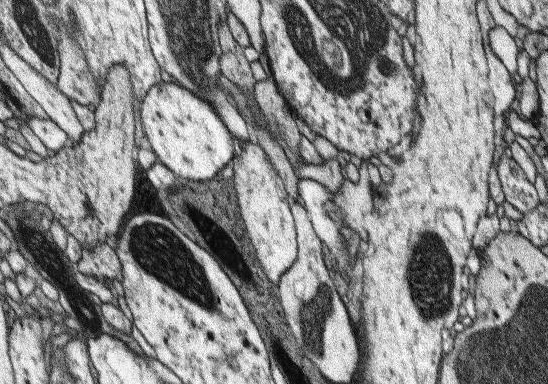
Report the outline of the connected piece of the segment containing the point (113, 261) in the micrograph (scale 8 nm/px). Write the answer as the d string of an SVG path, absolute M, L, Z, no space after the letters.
M100 242L91 253L84 252L80 265L82 270L110 280L117 279L122 282L124 277L123 265L117 250L105 242Z

